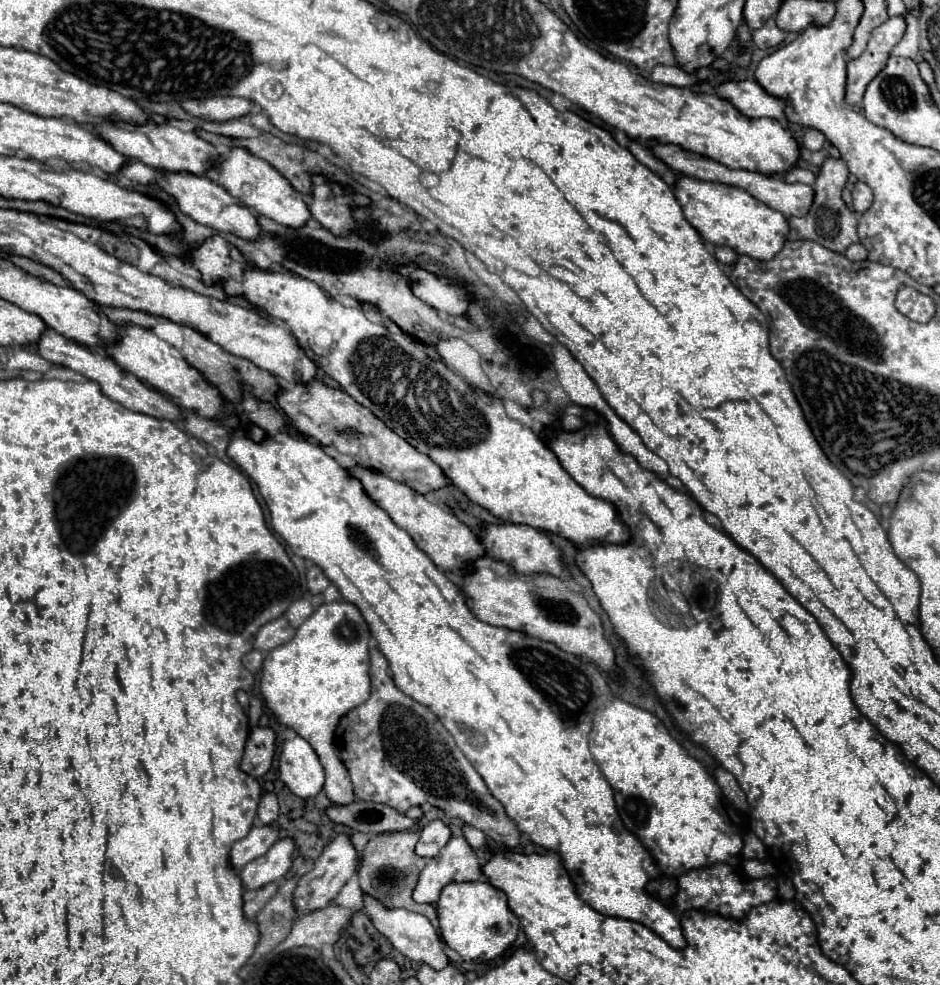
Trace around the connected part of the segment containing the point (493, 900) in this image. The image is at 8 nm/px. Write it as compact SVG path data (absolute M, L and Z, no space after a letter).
M481 880L447 884L436 909L441 937L465 962L487 962L501 956L519 932L519 918L509 910L507 896Z

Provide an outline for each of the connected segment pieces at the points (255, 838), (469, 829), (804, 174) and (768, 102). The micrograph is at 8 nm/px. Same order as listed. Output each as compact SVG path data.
M253 826L245 838L233 844L229 854L229 866L239 872L247 862L263 856L277 842L277 838L279 834L275 826Z
M463 826L463 836L467 838L469 846L475 848L475 850L479 850L479 852L481 852L481 848L487 844L487 836L485 836L481 830L473 828L473 826Z
M793 168L785 174L785 182L787 184L795 184L795 182L801 182L801 184L809 184L813 186L815 184L815 174L811 170L805 170L805 168Z
M743 80L743 82L721 82L715 86L715 92L731 102L743 116L747 118L783 118L785 102L767 94L755 80Z

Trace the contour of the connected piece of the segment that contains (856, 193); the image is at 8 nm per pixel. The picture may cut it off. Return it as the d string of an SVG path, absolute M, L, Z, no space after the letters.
M857 182L851 194L853 194L853 206L855 206L857 214L863 214L871 206L871 202L873 202L871 188L865 182Z

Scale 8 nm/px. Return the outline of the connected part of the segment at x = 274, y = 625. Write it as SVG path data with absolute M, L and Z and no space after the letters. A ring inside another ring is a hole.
M281 616L277 620L271 620L267 622L259 634L255 636L255 642L253 642L253 648L261 650L261 652L267 652L267 650L273 650L275 646L281 646L283 642L289 642L295 634L295 628Z

